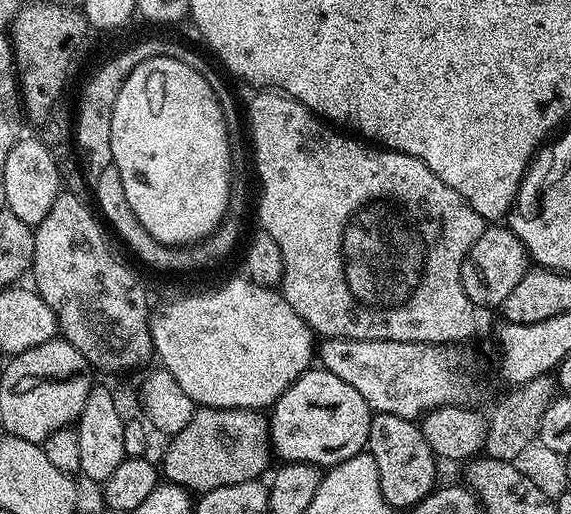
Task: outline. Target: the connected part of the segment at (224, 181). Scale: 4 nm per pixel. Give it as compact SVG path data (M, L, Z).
M166 54L152 56L144 59L143 62L138 62L136 68L132 68L132 72L128 72L120 92L116 92L114 95L116 102L109 104L112 108L112 162L113 166L119 170L120 181L124 184L124 196L128 196L128 205L132 208L132 212L136 212L136 220L140 220L140 224L144 224L144 228L148 228L148 232L152 232L152 236L156 236L156 240L160 240L160 244L193 246L194 243L210 237L218 229L222 217L230 208L232 187L230 187L230 134L226 131L229 130L228 124L224 120L224 112L216 100L216 92L212 92L208 80L204 80L204 76L200 76L200 72L196 72L196 68L188 68L188 64L184 64L184 60L172 60Z

